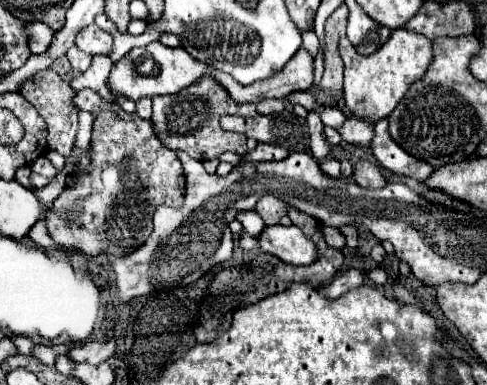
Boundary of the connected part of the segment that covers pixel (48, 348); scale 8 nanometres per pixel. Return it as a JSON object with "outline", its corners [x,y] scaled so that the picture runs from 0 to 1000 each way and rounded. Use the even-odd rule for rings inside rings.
{"outline":[[[144,891],[144,896],[78,896],[78,901],[70,906],[70,917],[66,917],[66,922],[82,927],[82,938],[86,938],[90,948],[111,953],[115,927],[119,927],[119,922],[136,922],[148,901],[152,901],[148,891]]]}

